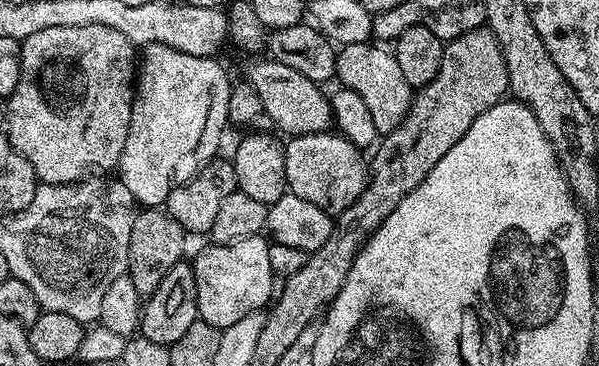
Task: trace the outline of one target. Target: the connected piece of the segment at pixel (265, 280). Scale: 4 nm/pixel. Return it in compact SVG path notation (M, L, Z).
M263 235L242 238L229 244L209 243L191 261L196 283L196 310L199 319L221 330L234 326L246 314L269 307L274 296L269 241Z

